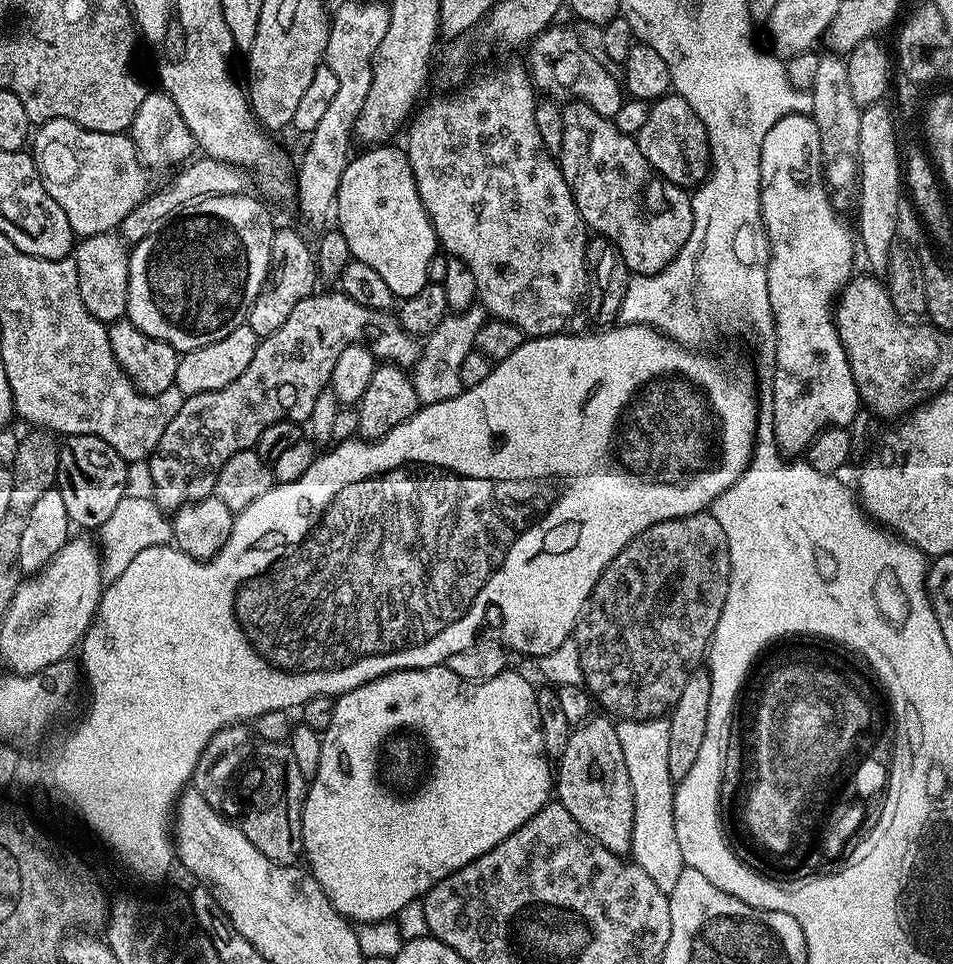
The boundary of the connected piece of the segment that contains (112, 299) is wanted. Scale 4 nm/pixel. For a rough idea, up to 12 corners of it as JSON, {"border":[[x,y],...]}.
{"border":[[99,232],[75,245],[78,294],[94,318],[128,310],[130,248]]}

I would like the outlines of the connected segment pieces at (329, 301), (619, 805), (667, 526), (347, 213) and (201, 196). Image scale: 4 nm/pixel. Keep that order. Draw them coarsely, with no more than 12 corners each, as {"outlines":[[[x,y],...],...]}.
{"outlines":[[[339,290],[298,302],[222,390],[184,397],[146,464],[165,513],[307,421],[338,354],[416,365],[391,311]],[[607,715],[573,727],[554,796],[586,834],[631,853],[635,806]],[[711,511],[608,563],[576,621],[613,717],[671,713],[731,577]],[[403,147],[353,155],[335,200],[393,297],[430,283],[436,231]],[[196,158],[145,195],[119,235],[134,246],[180,209],[208,196],[239,196],[250,176]]]}

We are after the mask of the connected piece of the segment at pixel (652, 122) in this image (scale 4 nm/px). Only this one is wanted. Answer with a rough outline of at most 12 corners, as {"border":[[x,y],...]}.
{"border":[[680,96],[634,139],[648,167],[692,190],[707,178],[706,126]]}

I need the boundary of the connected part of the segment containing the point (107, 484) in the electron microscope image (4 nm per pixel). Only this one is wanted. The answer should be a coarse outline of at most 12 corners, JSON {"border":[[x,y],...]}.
{"border":[[102,438],[60,444],[55,487],[80,530],[129,491],[129,461]]}

